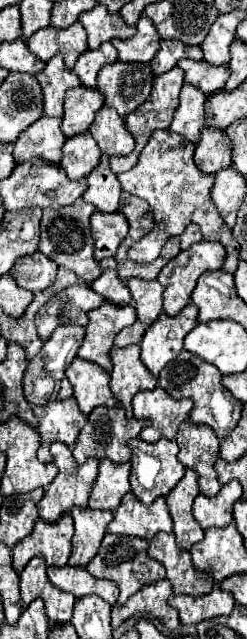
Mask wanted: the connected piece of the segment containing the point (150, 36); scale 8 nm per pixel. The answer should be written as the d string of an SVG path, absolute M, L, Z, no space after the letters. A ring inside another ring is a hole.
M141 16L137 22L137 34L129 40L113 40L119 54L119 62L151 62L155 52L159 50L159 34L153 22L147 16Z

